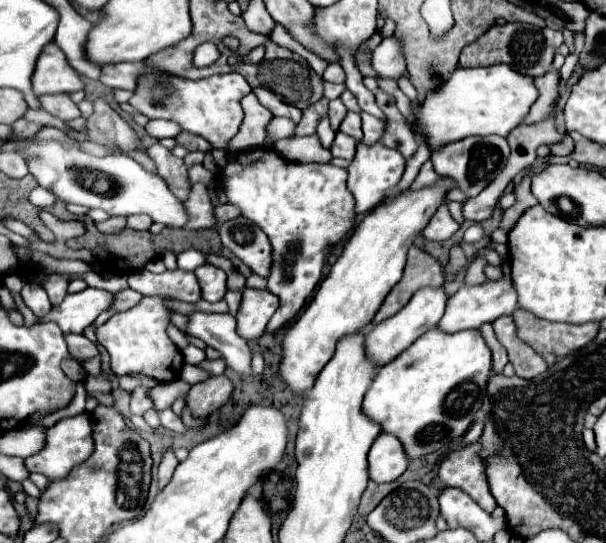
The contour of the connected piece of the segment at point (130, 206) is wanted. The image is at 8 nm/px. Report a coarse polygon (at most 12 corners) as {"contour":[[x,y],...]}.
{"contour":[[59,141],[19,149],[65,203],[185,227],[167,183],[135,159]]}

